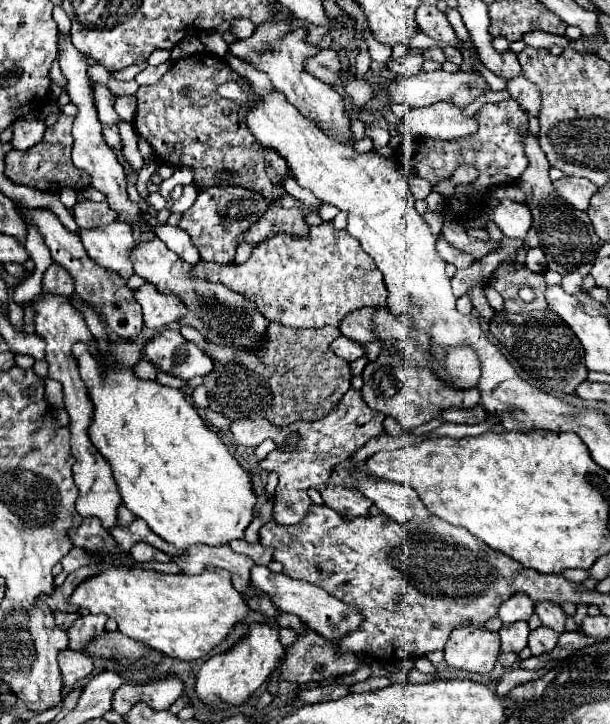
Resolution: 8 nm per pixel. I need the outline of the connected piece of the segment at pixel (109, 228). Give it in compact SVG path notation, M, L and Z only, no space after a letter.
M113 222L93 230L81 230L81 242L97 264L117 272L121 278L133 276L131 250L137 246L137 242L129 226Z

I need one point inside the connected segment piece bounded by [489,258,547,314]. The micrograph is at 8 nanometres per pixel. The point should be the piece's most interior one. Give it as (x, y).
(507, 279)

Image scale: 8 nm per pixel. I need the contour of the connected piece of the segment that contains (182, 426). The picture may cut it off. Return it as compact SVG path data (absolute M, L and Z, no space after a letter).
M111 342L109 348L117 364L107 366L103 362L103 368L89 354L85 344L75 344L73 354L79 362L81 378L95 406L89 438L111 464L125 506L135 516L143 518L155 534L173 544L177 550L187 550L195 544L223 546L231 540L243 540L245 528L253 520L253 506L257 502L251 474L241 468L217 432L205 424L205 420L197 414L197 410L189 404L187 396L179 388L161 386L159 382L145 382L133 374L133 366L141 358L141 344Z

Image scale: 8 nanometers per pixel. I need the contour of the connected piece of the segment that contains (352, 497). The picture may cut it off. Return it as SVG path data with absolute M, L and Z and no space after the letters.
M321 486L319 488L325 504L329 508L333 508L335 512L347 510L347 518L353 516L367 516L369 508L373 506L369 498L365 498L363 494L359 494L359 490L353 488L345 488L345 486Z

